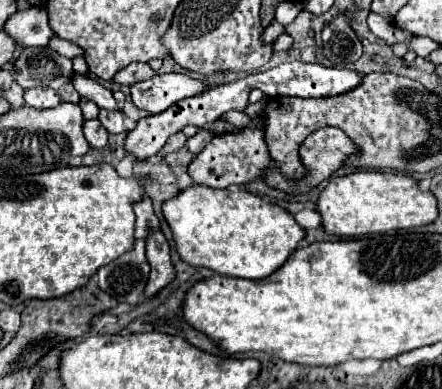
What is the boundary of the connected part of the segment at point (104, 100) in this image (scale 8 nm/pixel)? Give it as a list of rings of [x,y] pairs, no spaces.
[[[72,74],[72,84],[84,98],[96,102],[100,108],[104,108],[104,110],[120,110],[118,102],[112,96],[112,92],[108,88],[104,88],[100,82],[96,82],[92,78],[86,78],[86,76],[80,76],[80,74]]]

